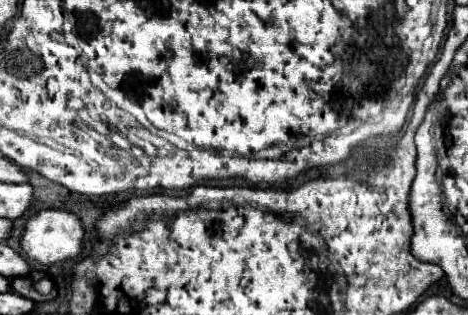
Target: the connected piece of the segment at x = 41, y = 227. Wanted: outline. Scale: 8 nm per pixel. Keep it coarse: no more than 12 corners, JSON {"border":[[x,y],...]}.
{"border":[[58,209],[32,215],[28,259],[58,265],[82,255],[84,223]]}

